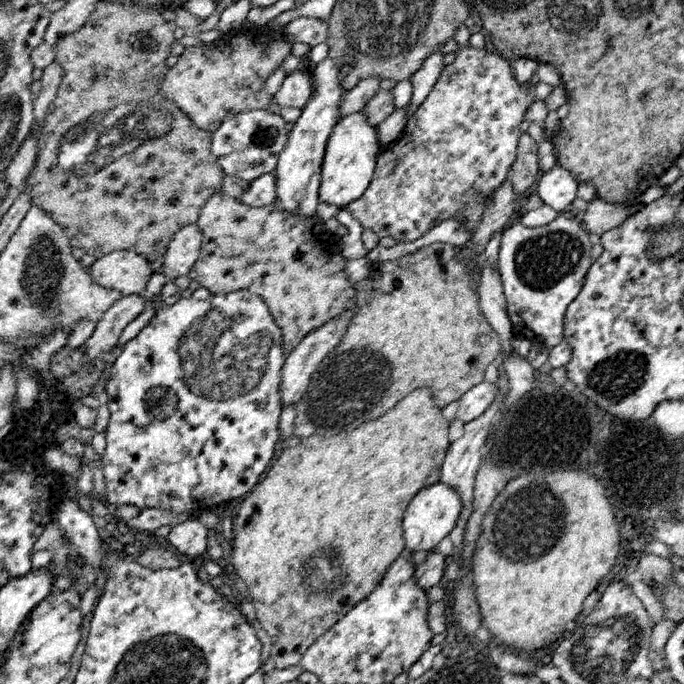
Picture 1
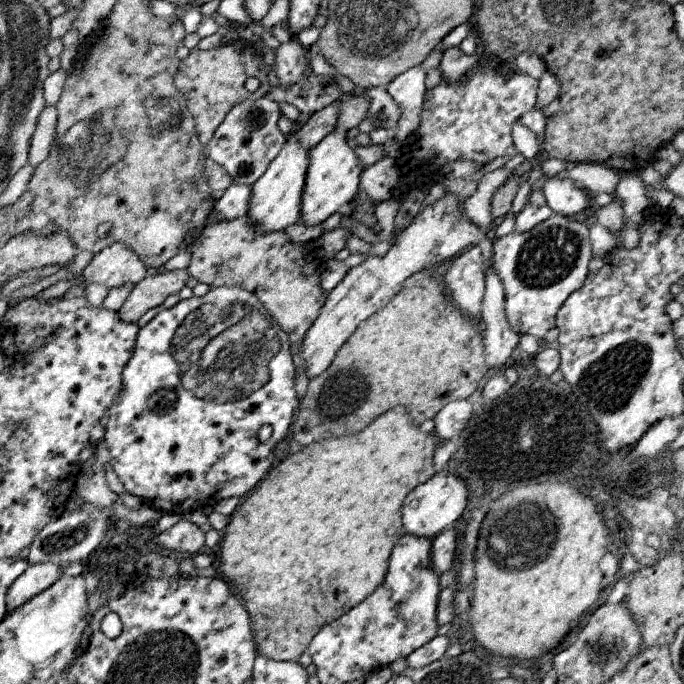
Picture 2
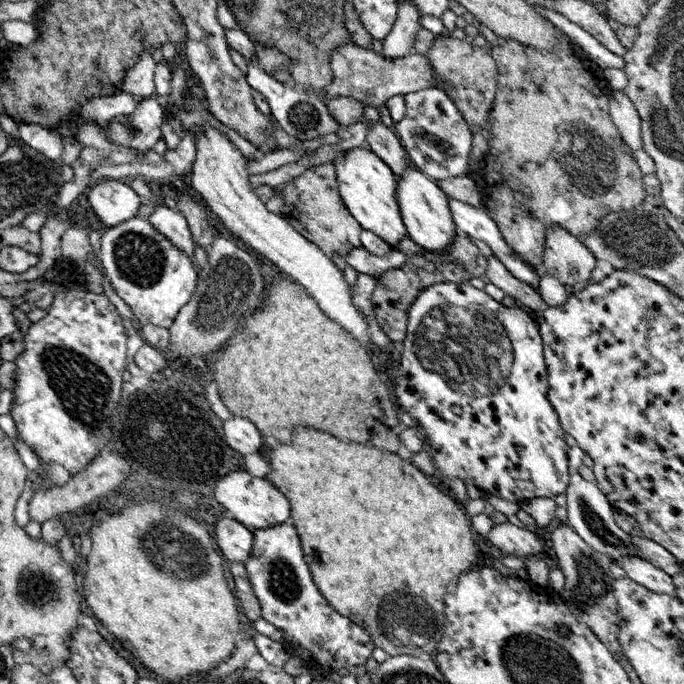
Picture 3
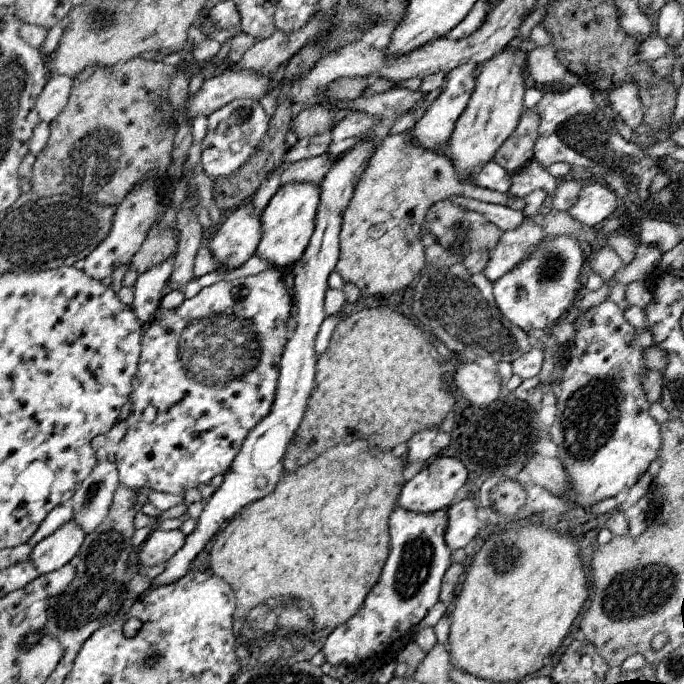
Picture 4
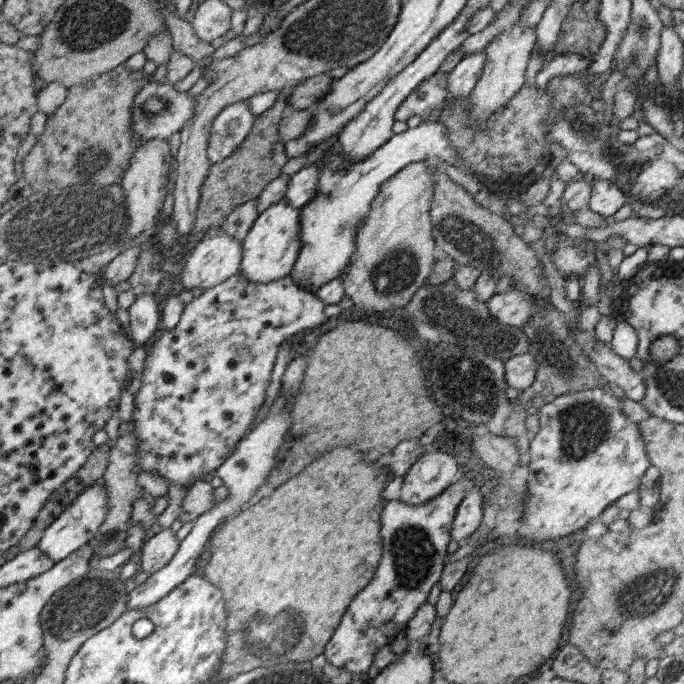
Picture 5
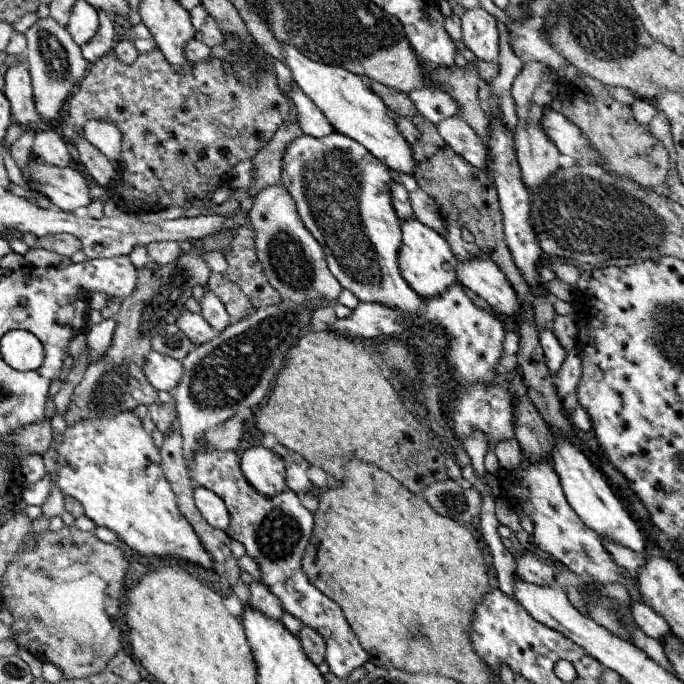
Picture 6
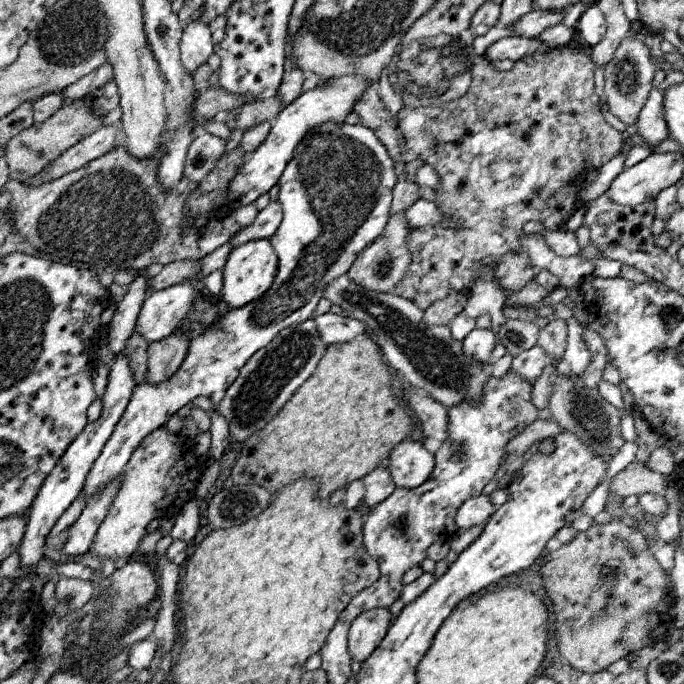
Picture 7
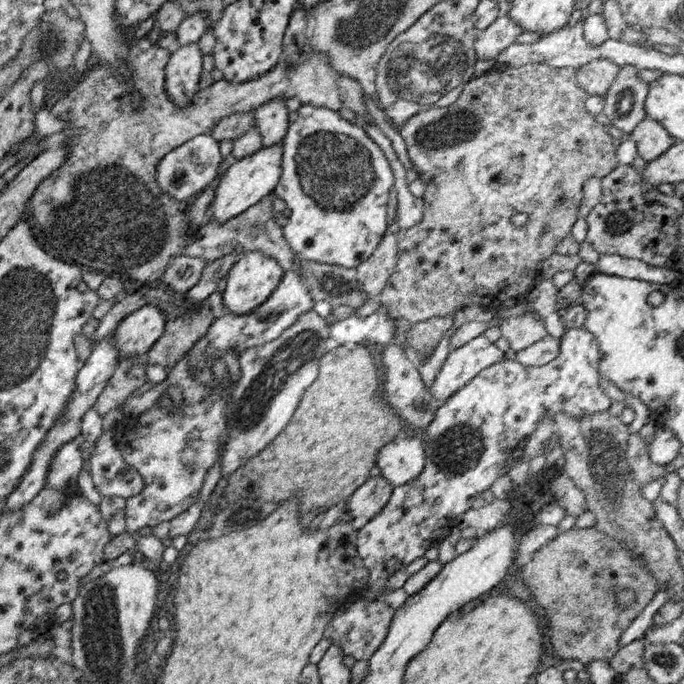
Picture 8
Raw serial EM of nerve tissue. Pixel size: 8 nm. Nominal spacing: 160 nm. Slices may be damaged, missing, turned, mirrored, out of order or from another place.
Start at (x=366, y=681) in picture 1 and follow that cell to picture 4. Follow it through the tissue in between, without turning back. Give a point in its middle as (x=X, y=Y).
(x=411, y=580)

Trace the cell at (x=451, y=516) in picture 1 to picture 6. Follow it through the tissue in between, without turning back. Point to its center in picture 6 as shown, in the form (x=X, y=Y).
(x=265, y=473)

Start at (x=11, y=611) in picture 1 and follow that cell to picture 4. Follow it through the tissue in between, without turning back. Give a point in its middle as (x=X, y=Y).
(x=61, y=548)

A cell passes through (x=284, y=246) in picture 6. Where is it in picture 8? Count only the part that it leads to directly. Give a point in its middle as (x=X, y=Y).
(x=374, y=275)

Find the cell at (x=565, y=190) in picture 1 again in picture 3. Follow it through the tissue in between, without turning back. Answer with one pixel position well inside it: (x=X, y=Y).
(x=113, y=203)

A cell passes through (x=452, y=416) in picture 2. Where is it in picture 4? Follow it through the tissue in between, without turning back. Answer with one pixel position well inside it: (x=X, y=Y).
(x=427, y=445)

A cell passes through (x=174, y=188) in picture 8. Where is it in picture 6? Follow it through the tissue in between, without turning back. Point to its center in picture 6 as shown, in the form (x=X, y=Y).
(x=457, y=136)

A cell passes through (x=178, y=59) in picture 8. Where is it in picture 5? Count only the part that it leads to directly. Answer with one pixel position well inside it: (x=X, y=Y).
(x=213, y=19)

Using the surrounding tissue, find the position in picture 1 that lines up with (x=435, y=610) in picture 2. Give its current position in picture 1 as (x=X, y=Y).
(x=434, y=612)

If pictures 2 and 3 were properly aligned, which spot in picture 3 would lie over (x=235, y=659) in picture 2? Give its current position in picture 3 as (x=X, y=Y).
(x=451, y=653)

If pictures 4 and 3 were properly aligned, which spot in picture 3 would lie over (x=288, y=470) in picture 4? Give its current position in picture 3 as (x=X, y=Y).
(x=404, y=463)

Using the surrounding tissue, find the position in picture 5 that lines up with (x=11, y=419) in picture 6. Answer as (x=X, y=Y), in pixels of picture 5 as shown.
(x=672, y=419)

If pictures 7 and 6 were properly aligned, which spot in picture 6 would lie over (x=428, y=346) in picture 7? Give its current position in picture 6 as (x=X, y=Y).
(x=255, y=346)

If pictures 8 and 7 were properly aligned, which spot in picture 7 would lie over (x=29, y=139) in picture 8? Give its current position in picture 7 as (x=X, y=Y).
(x=32, y=140)

